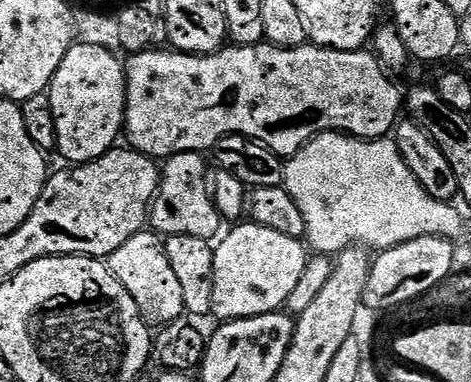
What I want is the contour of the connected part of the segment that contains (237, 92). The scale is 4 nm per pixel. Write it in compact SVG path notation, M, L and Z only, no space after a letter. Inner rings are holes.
M232 44L207 56L160 49L133 54L124 67L128 99L123 133L126 138L128 134L127 145L131 149L153 160L167 160L182 152L211 151L230 134L263 142L285 160L294 157L317 134L339 132L365 140L386 138L393 133L406 102L402 90L400 94L399 88L392 83L393 75L384 69L375 53L367 49L328 50L325 46L305 44L287 50L271 44Z

